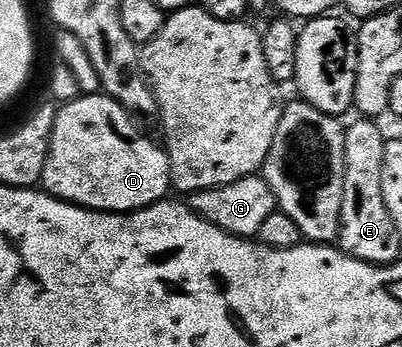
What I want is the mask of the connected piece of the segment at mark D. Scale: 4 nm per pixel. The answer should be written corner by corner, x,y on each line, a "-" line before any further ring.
80,95
74,101
67,101
57,110
54,118
54,130
50,140
50,150
46,166
42,172
41,188
52,197
59,197
62,201
69,201
72,205
80,205
83,209
96,209
100,213
132,213
135,209
146,209
167,196
171,192
172,182
170,179
170,158
166,156
166,150
161,144
149,141
140,130
134,126
134,121
129,112
123,109
117,101
105,95

